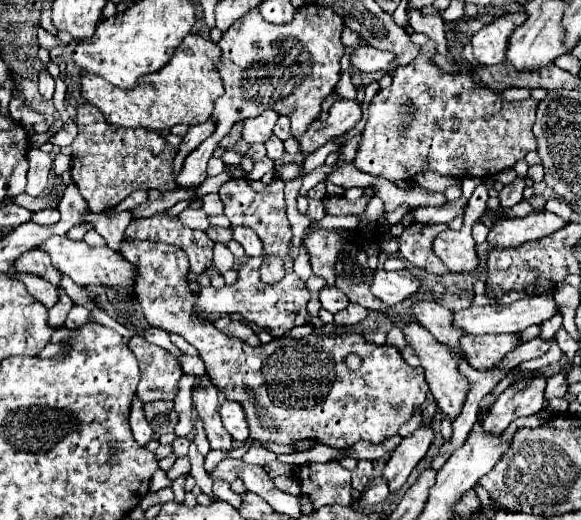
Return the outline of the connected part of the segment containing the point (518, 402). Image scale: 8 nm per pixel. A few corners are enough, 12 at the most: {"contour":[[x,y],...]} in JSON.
{"contour":[[545,382],[509,386],[483,420],[501,434],[515,418],[543,408]]}

